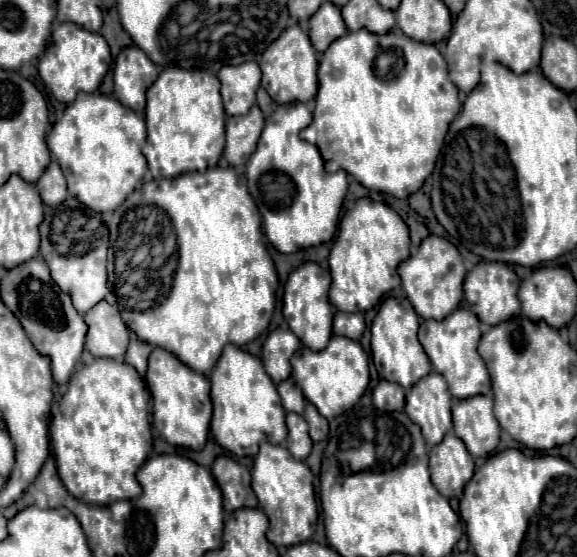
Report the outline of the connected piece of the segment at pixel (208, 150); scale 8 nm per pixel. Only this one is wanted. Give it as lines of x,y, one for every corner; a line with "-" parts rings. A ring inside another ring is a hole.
168,67
164,69
156,83
148,87
146,95
146,129
148,137
144,143
144,157
148,159
148,169
156,179
160,177
176,177
188,171
206,171
208,167
216,167
222,151
224,151
224,107
220,99
220,81
216,75
200,69
178,69

